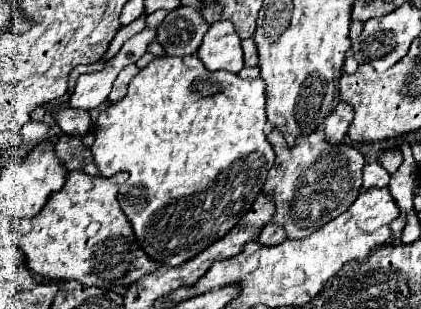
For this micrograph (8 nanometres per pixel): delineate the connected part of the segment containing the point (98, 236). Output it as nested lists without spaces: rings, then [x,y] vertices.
[[[82,171],[68,173],[64,187],[58,193],[50,195],[46,207],[36,215],[36,219],[22,219],[18,227],[20,249],[26,255],[26,265],[42,277],[50,277],[56,281],[60,281],[60,277],[62,281],[76,279],[85,286],[103,289],[112,289],[116,285],[132,285],[140,277],[156,271],[162,263],[148,259],[148,255],[140,251],[140,245],[132,235],[132,225],[128,223],[128,217],[120,211],[116,195],[118,183],[114,179],[90,177]]]

